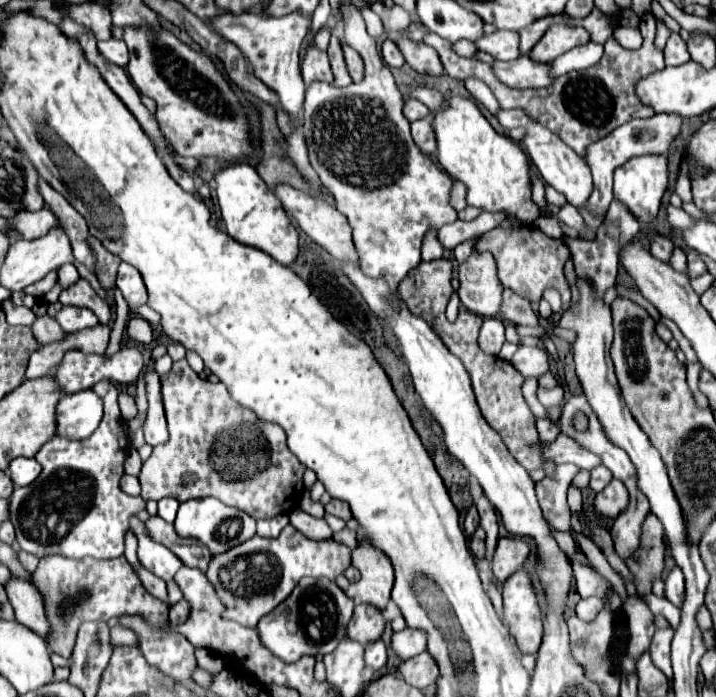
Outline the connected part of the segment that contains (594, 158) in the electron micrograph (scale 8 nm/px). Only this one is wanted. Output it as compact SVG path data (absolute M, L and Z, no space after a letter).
M655 114L651 118L645 120L631 120L629 124L623 124L621 128L615 128L609 136L605 136L603 140L593 142L587 152L585 152L585 162L591 168L593 174L593 184L595 184L595 192L591 194L591 200L587 204L587 208L581 210L581 216L585 218L585 222L593 228L599 228L603 214L609 208L609 202L613 200L613 170L623 166L627 160L631 160L633 156L643 156L643 154L665 154L669 150L669 146L673 144L673 140L679 136L681 132L681 122L683 118L679 114Z

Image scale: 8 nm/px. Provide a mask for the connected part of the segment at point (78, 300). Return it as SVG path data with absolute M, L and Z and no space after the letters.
M85 278L75 282L71 288L65 288L59 296L59 302L65 306L85 306L85 308L93 310L101 324L109 324L109 320L111 320L109 304L93 290L93 286Z

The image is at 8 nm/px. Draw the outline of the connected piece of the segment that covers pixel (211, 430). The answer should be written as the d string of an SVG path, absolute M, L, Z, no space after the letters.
M187 360L173 362L171 372L161 376L161 386L169 426L169 440L155 446L149 460L143 462L143 468L139 472L143 500L161 500L165 496L173 496L179 502L185 502L191 498L213 496L225 502L227 506L241 508L255 520L273 518L281 512L289 514L299 506L303 496L305 466L289 452L285 444L285 432L277 424L257 420L253 412L241 408L229 396L225 384L213 384L209 380L203 380L199 374L191 370Z

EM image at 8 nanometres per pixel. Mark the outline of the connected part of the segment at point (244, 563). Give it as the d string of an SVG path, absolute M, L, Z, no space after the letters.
M289 524L283 528L279 538L253 536L229 552L215 554L211 558L207 578L225 604L225 618L253 628L257 626L259 618L269 614L293 592L303 576L327 576L335 580L335 576L343 574L349 564L351 550L345 544L339 544L335 540L305 538L297 528Z

